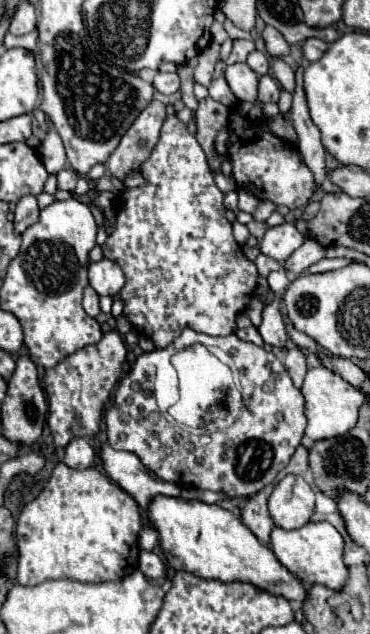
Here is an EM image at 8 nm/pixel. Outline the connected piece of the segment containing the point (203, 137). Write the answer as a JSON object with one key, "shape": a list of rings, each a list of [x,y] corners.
{"shape":[[[210,96],[204,98],[204,100],[198,100],[198,110],[196,110],[196,140],[200,142],[202,150],[206,152],[208,166],[210,166],[210,170],[214,174],[222,172],[222,158],[224,158],[224,156],[220,156],[216,152],[214,140],[220,134],[220,130],[226,126],[228,114],[230,114],[230,108],[220,104],[220,102],[216,102],[216,100],[212,100]]]}

